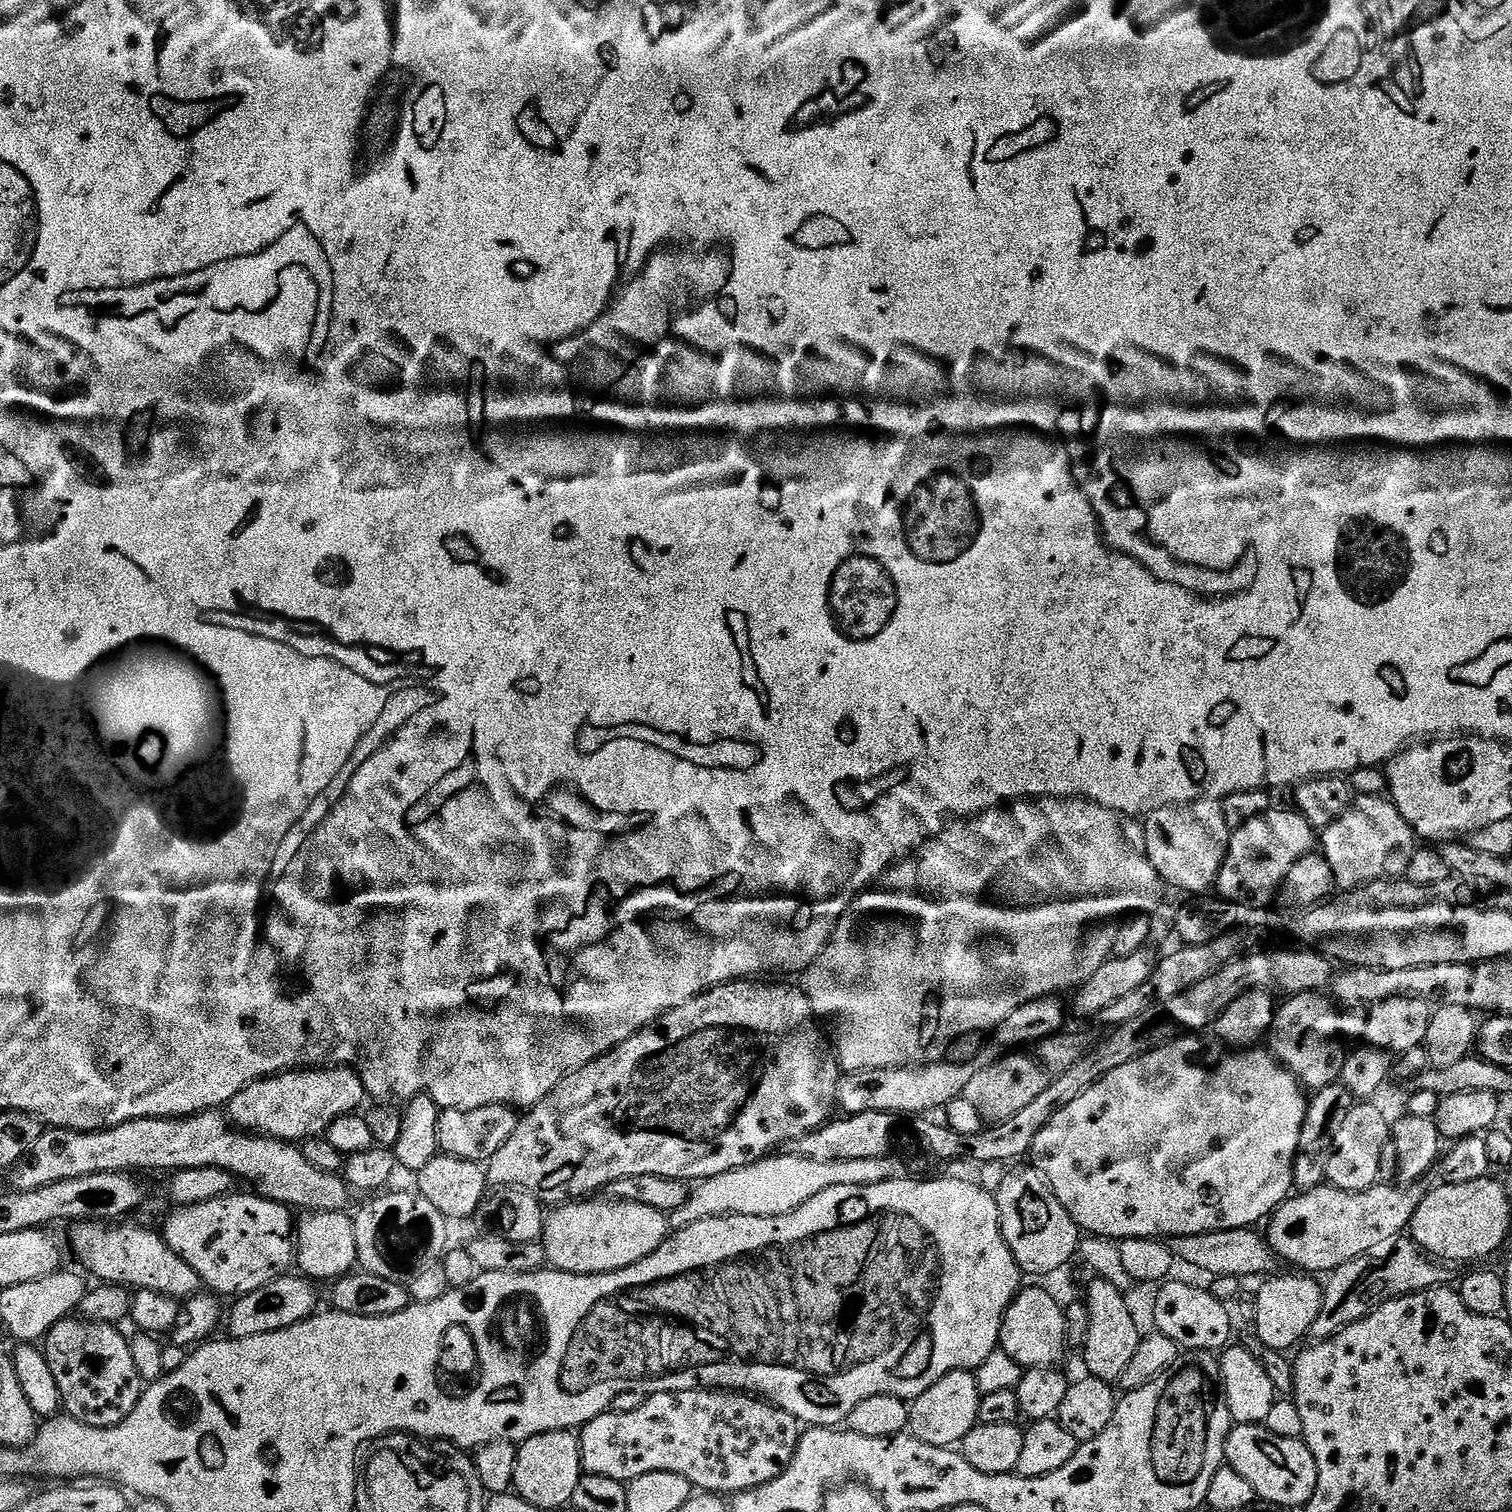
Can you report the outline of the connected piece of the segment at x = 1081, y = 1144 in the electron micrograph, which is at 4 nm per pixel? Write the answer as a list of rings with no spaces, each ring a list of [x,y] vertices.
[[[1195,1035],[1181,1036],[1179,1040],[1171,1040],[1161,1048],[1142,1054],[1126,1066],[1118,1066],[1118,1070],[1110,1070],[1086,1094],[1074,1098],[1070,1106],[1058,1110],[1042,1130],[1038,1130],[1038,1138],[1034,1138],[1034,1146],[1030,1153],[1031,1163],[1044,1181],[1052,1188],[1052,1193],[1062,1202],[1062,1206],[1070,1214],[1081,1233],[1105,1240],[1119,1242],[1130,1238],[1175,1238],[1193,1236],[1218,1230],[1234,1230],[1235,1228],[1252,1228],[1256,1223],[1267,1221],[1272,1213],[1289,1199],[1293,1191],[1292,1167],[1298,1150],[1298,1138],[1302,1138],[1302,1126],[1306,1122],[1306,1110],[1309,1097],[1299,1080],[1272,1055],[1271,1051],[1260,1050],[1224,1050],[1221,1052],[1210,1046],[1210,1056],[1204,1056],[1203,1043],[1198,1042]]]

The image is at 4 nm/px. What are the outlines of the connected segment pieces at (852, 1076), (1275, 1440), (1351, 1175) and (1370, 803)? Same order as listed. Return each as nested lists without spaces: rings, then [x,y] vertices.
[[[1044,996],[1040,1000],[1028,1000],[1006,1022],[1002,1022],[999,1028],[995,1029],[996,1040],[989,1039],[980,1055],[971,1064],[954,1064],[951,1062],[941,1062],[939,1064],[926,1064],[923,1066],[913,1066],[911,1068],[879,1068],[878,1070],[866,1070],[865,1072],[844,1072],[841,1075],[836,1087],[836,1103],[841,1113],[853,1116],[859,1112],[887,1112],[897,1118],[916,1118],[921,1114],[932,1114],[935,1108],[943,1109],[951,1100],[963,1097],[966,1086],[970,1078],[974,1078],[977,1068],[990,1066],[1001,1054],[1011,1053],[1013,1050],[1020,1050],[1023,1044],[1029,1046],[1037,1042],[1055,1036],[1057,1032],[1065,1027],[1064,1008],[1059,1004],[1056,996]]]
[[[1258,1424],[1235,1425],[1224,1444],[1224,1458],[1227,1467],[1238,1470],[1254,1486],[1261,1501],[1280,1508],[1303,1509],[1318,1486],[1318,1466],[1303,1439],[1278,1438],[1278,1434],[1270,1434],[1268,1428]]]
[[[1376,1102],[1353,1103],[1350,1114],[1338,1126],[1338,1134],[1334,1134],[1334,1150],[1328,1163],[1327,1183],[1338,1190],[1347,1192],[1365,1192],[1380,1180],[1382,1166],[1382,1150],[1390,1142],[1390,1120]]]
[[[1357,795],[1351,806],[1322,832],[1322,855],[1328,860],[1335,887],[1355,890],[1373,880],[1400,878],[1418,851],[1418,837],[1391,799]]]

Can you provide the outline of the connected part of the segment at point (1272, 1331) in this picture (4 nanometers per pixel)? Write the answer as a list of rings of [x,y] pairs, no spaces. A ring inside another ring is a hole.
[[[1272,1274],[1263,1281],[1260,1289],[1255,1289],[1257,1318],[1254,1321],[1254,1334],[1268,1348],[1287,1353],[1303,1336],[1307,1337],[1314,1326],[1314,1318],[1322,1310],[1324,1290],[1321,1281],[1308,1274],[1280,1276]]]

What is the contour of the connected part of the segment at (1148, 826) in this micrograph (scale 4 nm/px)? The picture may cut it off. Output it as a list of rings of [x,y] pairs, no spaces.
[[[1201,798],[1190,804],[1161,808],[1158,812],[1149,812],[1143,825],[1146,834],[1146,854],[1150,862],[1154,862],[1154,870],[1158,870],[1160,879],[1169,889],[1177,888],[1180,892],[1204,894],[1207,888],[1211,889],[1215,885],[1218,874],[1222,870],[1222,862],[1226,858],[1230,839],[1230,829],[1221,801]]]

